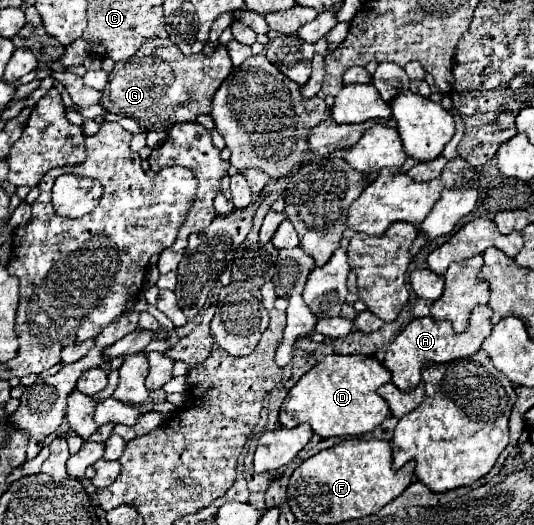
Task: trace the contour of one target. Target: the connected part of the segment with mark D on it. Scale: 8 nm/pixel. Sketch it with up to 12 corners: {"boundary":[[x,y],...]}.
{"boundary":[[330,354],[290,388],[280,424],[320,438],[390,414],[376,358]]}

